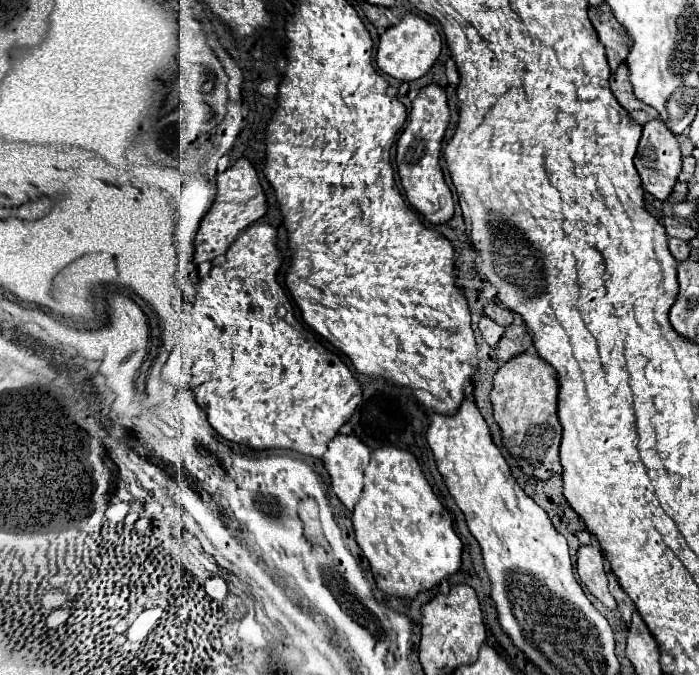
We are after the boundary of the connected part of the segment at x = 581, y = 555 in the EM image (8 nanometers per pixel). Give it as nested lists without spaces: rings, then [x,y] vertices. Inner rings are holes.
[[[581,545],[577,551],[577,573],[585,587],[609,609],[617,609],[615,597],[607,589],[605,559],[603,553],[593,545]]]

